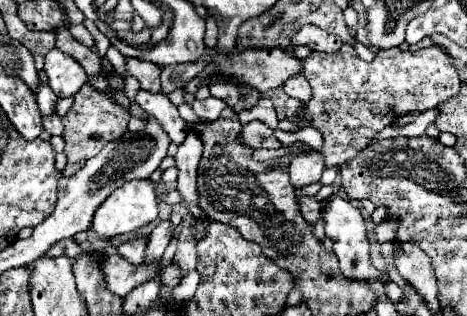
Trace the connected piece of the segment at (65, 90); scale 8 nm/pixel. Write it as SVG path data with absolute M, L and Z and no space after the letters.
M51 49L45 55L45 73L49 79L49 87L57 97L75 95L87 81L85 69L69 55L59 49Z

